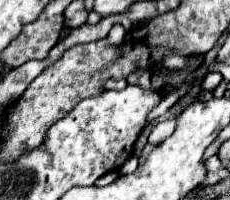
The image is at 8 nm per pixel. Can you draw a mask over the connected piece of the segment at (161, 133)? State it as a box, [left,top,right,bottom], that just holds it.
[149,120,175,144]

